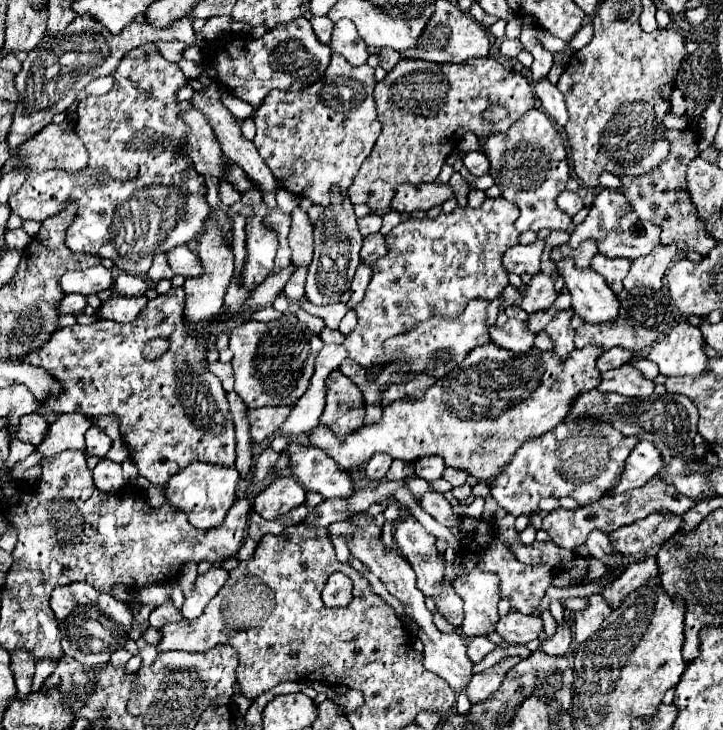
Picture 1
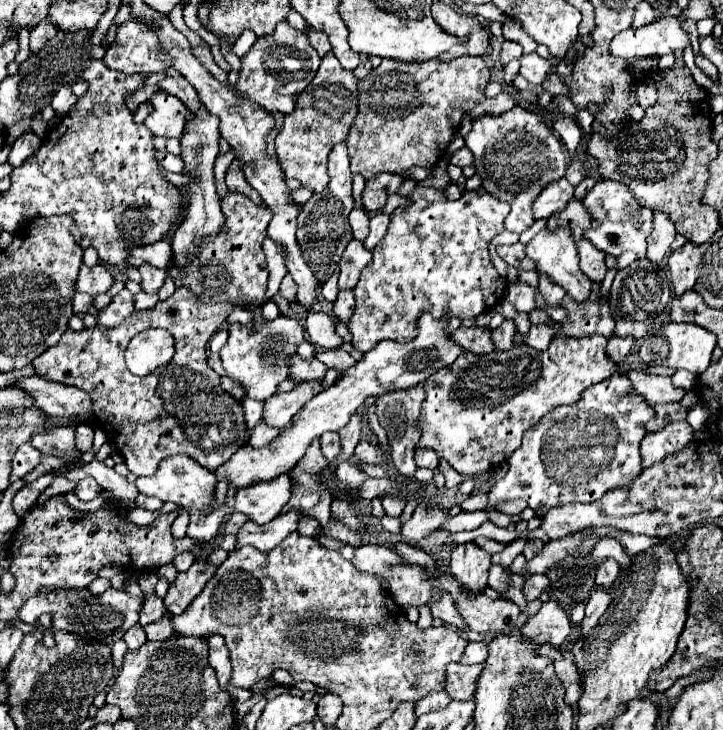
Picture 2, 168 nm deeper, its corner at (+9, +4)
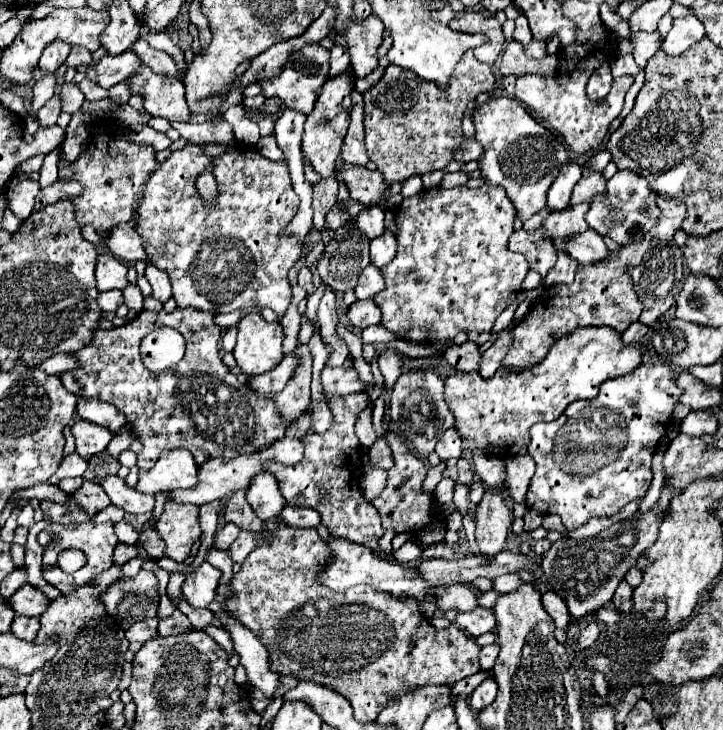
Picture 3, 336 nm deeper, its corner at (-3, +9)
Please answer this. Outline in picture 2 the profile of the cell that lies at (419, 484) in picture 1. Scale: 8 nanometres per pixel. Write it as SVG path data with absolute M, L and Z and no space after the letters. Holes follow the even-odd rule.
M414 385L412 389L404 389L404 391L396 391L396 393L386 393L384 397L376 399L376 415L380 425L386 429L388 433L388 443L390 443L390 457L398 469L400 475L404 477L412 477L416 471L416 463L414 463L414 447L420 439L420 431L416 427L416 419L420 415L420 405L424 401L424 389L422 385Z

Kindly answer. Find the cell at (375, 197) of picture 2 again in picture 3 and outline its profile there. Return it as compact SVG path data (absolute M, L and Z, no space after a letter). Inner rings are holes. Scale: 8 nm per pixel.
M342 164L342 168L336 168L334 176L338 182L344 182L352 200L358 200L362 204L384 202L384 190L388 188L388 184L384 182L384 176L378 170L370 172L364 166Z

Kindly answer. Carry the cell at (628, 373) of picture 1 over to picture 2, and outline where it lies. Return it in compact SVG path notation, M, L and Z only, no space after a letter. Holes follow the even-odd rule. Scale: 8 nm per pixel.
M626 371L634 385L634 393L644 397L650 407L656 403L668 403L668 401L680 401L684 397L684 389L676 389L670 381L670 377L658 377L648 375L642 371Z

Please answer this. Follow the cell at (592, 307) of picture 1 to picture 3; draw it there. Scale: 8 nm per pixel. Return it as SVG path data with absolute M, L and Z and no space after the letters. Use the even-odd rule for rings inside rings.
M570 204L564 210L550 212L550 216L544 220L544 228L546 228L548 236L554 238L554 244L560 252L566 252L564 244L570 236L580 234L588 228L588 224L584 220L588 208L590 208L590 204Z

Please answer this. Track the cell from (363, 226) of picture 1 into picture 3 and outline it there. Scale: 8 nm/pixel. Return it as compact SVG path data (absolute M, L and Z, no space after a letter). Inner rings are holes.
M372 206L358 214L360 232L368 238L376 238L384 234L384 210L380 206Z

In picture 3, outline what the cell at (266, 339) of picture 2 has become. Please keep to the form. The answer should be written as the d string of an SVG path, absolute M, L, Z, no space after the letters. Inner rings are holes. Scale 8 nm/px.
M258 312L246 314L238 322L238 340L234 358L248 376L272 370L282 360L284 332L278 322L266 322Z

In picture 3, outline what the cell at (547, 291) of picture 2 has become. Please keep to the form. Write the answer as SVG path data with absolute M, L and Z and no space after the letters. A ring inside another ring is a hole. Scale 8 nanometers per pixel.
M558 252L558 262L556 266L550 270L550 274L546 276L544 286L552 286L552 284L572 284L574 280L574 272L576 272L576 260L572 260L566 252Z

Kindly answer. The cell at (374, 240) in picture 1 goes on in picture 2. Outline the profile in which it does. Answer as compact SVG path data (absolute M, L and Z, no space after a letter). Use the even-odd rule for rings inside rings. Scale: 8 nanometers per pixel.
M350 241L340 259L338 289L352 289L358 283L360 273L370 263L370 259L372 251L368 251L362 241Z

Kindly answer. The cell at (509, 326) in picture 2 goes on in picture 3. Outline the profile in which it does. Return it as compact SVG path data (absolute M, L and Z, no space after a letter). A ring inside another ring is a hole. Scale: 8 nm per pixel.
M506 328L502 330L502 334L498 336L498 340L494 340L494 344L482 354L482 360L480 360L480 366L478 366L478 374L488 380L494 376L494 372L502 366L502 358L504 354L508 352L508 346L512 342L512 330Z

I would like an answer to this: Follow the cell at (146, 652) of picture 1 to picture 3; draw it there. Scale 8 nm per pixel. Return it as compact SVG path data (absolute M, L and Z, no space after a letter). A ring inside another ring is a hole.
M158 618L136 622L130 628L126 628L124 634L130 642L146 642L158 634Z

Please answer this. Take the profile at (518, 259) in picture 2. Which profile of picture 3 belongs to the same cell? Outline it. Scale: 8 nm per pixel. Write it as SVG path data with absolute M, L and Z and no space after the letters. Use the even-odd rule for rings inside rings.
M540 226L534 232L516 230L510 236L508 248L512 252L524 254L530 262L530 268L542 276L542 282L550 268L556 264L556 246L552 244L552 240L544 240L544 226Z

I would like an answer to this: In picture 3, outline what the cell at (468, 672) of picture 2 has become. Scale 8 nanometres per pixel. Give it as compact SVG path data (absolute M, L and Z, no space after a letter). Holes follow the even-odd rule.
M486 678L486 680L472 692L472 696L470 696L470 706L472 706L476 712L480 712L480 708L486 708L488 704L492 704L492 700L496 698L496 692L498 692L498 688L496 688L494 678Z

